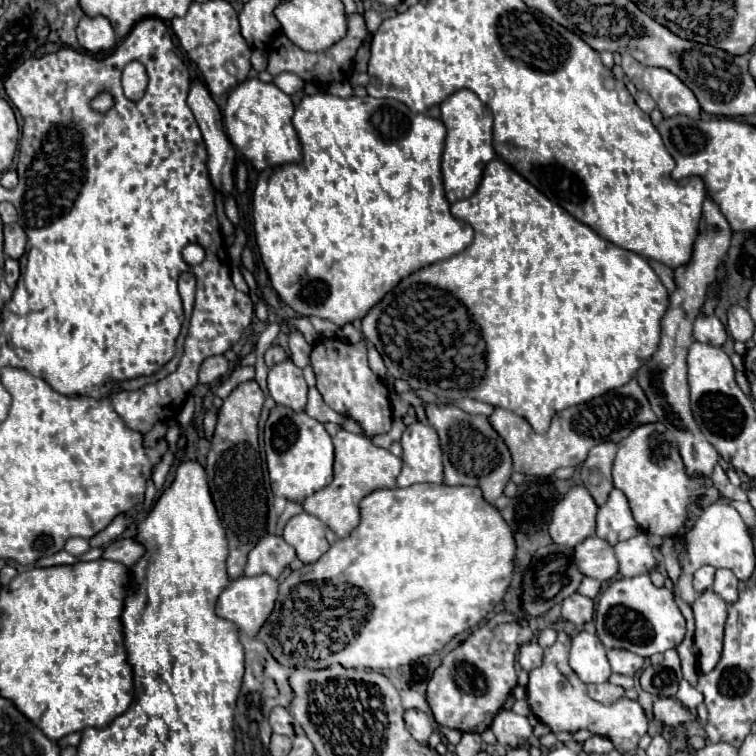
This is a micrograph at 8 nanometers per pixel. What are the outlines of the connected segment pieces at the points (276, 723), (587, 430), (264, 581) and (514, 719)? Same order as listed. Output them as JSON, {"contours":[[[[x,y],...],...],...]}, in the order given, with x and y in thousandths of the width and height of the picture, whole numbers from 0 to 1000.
{"contours":[[[[362,937],[360,944],[357,944],[357,960],[365,971],[376,971],[376,974],[384,974],[389,976],[389,963],[386,960],[386,947],[378,937]]],[[[836,500],[831,508],[807,516],[799,524],[791,524],[775,534],[754,537],[743,545],[738,545],[730,553],[730,561],[725,571],[709,574],[698,558],[688,550],[683,550],[675,542],[656,540],[646,550],[651,566],[664,577],[669,590],[677,601],[677,622],[698,630],[728,630],[743,616],[765,616],[775,608],[778,595],[799,582],[820,585],[825,577],[831,577],[841,563],[868,558],[868,548],[860,542],[860,534],[844,511],[844,505]]],[[[354,759],[317,762],[317,765],[307,767],[302,772],[302,778],[291,786],[288,799],[286,799],[286,812],[291,817],[299,817],[299,820],[310,823],[317,836],[323,836],[328,841],[339,841],[344,828],[357,815],[357,810],[362,804],[362,796],[365,796],[365,788],[368,788],[368,767],[365,765],[360,765]]],[[[661,939],[651,955],[651,968],[656,971],[664,987],[696,987],[696,979],[704,974],[704,960],[696,947],[688,947],[677,939]]]]}

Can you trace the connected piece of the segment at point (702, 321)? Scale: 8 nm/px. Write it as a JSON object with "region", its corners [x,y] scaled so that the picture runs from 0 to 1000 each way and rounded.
{"region":[[[926,415],[918,426],[918,447],[931,455],[955,458],[960,452],[960,437],[944,415]]]}

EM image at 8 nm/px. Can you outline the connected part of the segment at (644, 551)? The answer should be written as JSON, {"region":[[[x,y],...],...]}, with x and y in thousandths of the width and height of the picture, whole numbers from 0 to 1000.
{"region":[[[847,704],[844,709],[817,717],[812,722],[812,733],[820,746],[820,759],[823,762],[844,762],[854,759],[865,751],[868,741],[862,735],[862,725],[857,720],[857,709]]]}

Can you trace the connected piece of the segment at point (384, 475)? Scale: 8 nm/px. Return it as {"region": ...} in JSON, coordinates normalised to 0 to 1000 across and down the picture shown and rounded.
{"region":[[[450,569],[442,579],[442,635],[429,643],[426,648],[415,651],[399,664],[402,677],[423,685],[447,712],[460,709],[474,696],[474,664],[495,648],[503,646],[521,646],[524,630],[529,627],[532,608],[524,606],[519,598],[500,593],[492,587],[489,579],[466,574],[460,569]]]}

